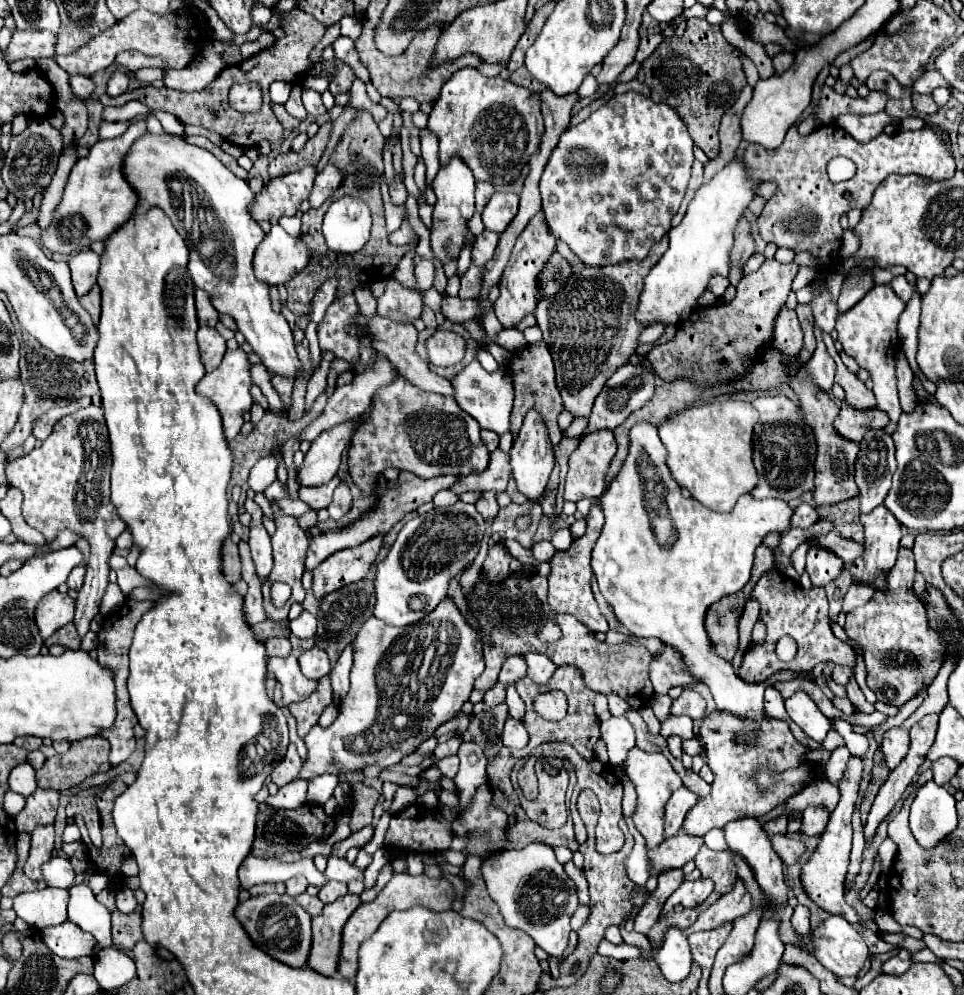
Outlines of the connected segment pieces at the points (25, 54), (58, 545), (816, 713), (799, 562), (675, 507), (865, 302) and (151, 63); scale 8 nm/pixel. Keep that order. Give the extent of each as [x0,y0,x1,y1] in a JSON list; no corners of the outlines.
[[1,32,55,62],[49,532,79,550],[785,692,831,742],[791,544,807,574],[576,422,809,722],[837,284,905,422],[116,51,159,72]]

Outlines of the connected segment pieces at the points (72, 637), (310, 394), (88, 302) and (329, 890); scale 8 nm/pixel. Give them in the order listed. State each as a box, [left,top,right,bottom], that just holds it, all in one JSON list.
[[45,624,81,650],[305,356,333,414],[79,286,101,326],[319,882,347,902]]

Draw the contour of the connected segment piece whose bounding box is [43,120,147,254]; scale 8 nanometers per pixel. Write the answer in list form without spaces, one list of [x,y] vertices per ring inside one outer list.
[[[145,120],[133,122],[127,132],[113,140],[101,140],[91,146],[89,154],[81,158],[75,168],[71,170],[67,188],[63,192],[63,200],[55,210],[55,220],[47,232],[43,232],[43,244],[51,252],[59,254],[73,254],[81,248],[91,246],[95,240],[107,240],[115,230],[119,230],[133,214],[135,206],[139,204],[139,194],[127,182],[123,174],[123,160],[129,148],[147,134]]]

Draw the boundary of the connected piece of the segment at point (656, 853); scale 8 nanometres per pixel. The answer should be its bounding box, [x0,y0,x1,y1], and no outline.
[651,832,703,876]

